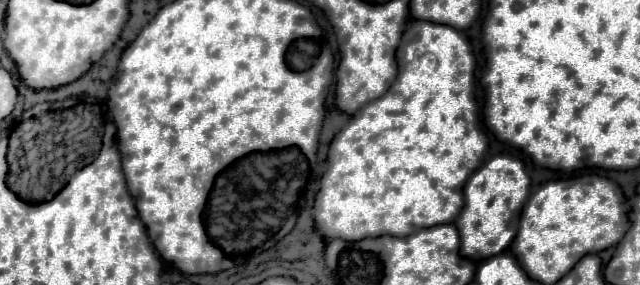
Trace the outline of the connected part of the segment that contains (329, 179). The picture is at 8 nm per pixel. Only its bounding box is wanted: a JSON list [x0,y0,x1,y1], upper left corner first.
[315,20,487,242]

